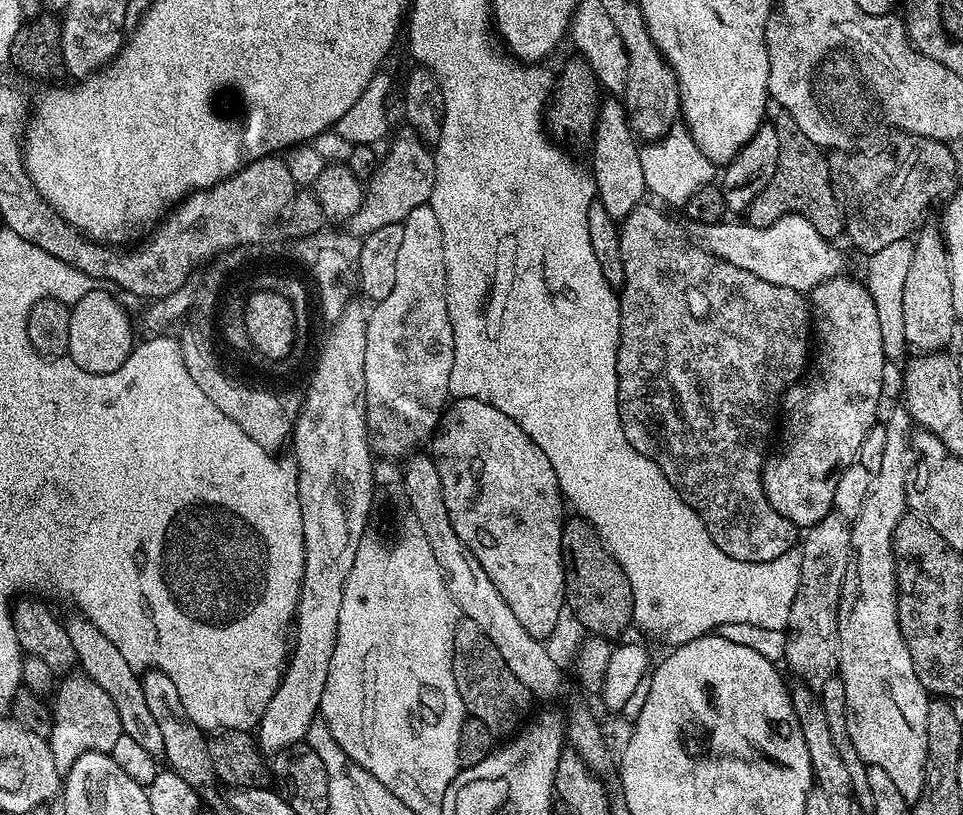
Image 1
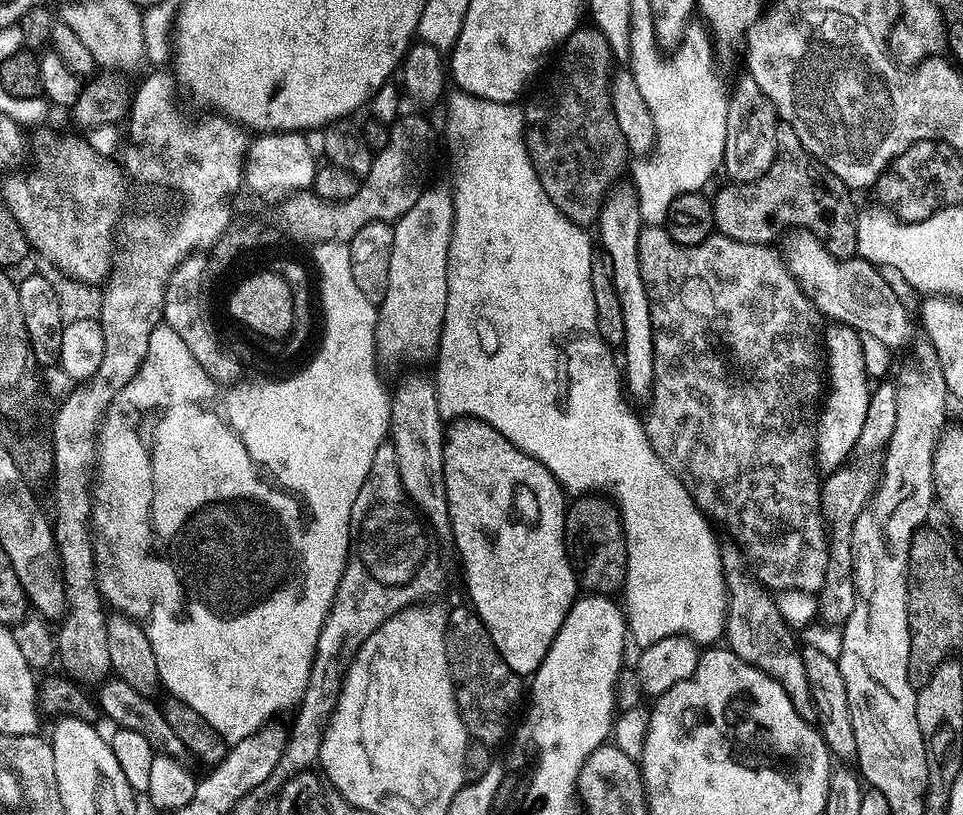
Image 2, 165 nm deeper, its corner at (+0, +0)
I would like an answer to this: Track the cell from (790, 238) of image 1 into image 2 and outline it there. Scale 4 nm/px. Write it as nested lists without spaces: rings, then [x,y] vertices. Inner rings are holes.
[[[792,230],[788,234],[782,249],[784,263],[798,286],[811,298],[821,317],[828,319],[829,316],[836,320],[832,322],[839,322],[865,337],[873,336],[873,341],[887,344],[892,350],[897,350],[907,342],[912,330],[908,312],[899,294],[888,285],[887,278],[880,273],[883,271],[877,265],[871,264],[869,260],[835,256],[828,252],[828,247],[814,232]]]

